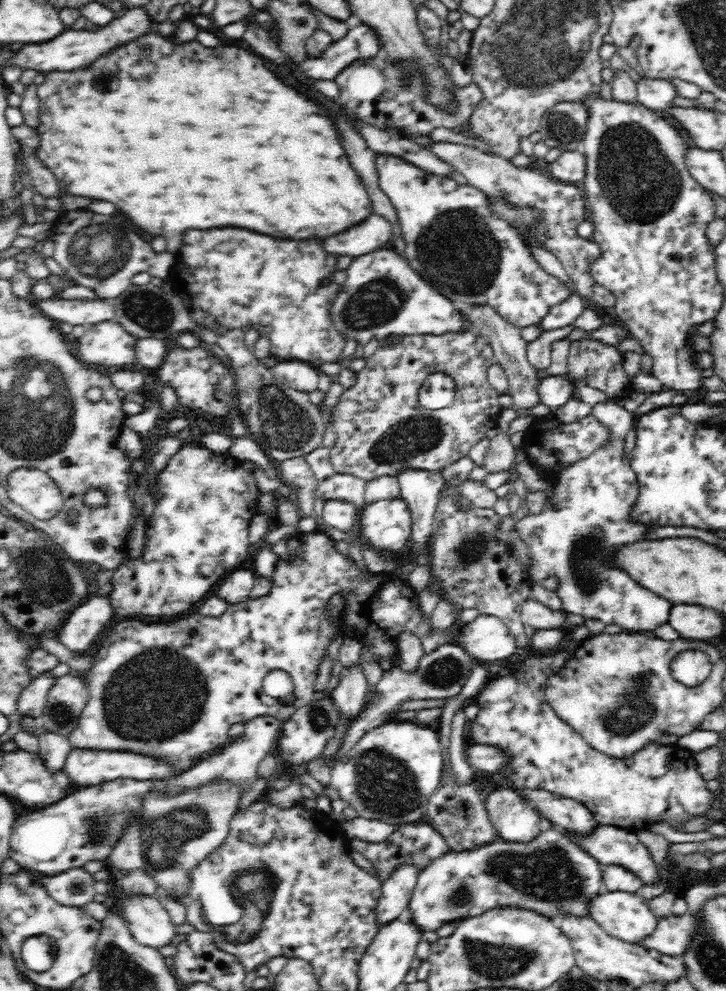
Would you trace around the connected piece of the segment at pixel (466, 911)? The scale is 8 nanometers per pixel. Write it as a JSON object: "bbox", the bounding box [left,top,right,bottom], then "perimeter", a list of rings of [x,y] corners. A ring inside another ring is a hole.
{"bbox":[405,826,604,931],"perimeter":[[[545,826],[541,831],[542,834],[538,834],[535,840],[528,843],[514,843],[498,839],[492,843],[480,846],[475,849],[469,849],[464,851],[452,851],[442,853],[440,856],[436,856],[426,868],[423,868],[418,875],[417,885],[415,886],[412,898],[410,899],[409,906],[405,913],[405,916],[410,916],[411,919],[424,931],[434,931],[436,928],[440,928],[442,924],[448,924],[450,922],[456,922],[459,919],[470,918],[470,916],[478,916],[483,912],[489,911],[494,908],[504,907],[516,907],[519,909],[526,909],[534,911],[540,916],[546,917],[554,922],[560,923],[566,915],[572,915],[577,917],[590,917],[589,908],[590,902],[595,896],[604,892],[603,886],[603,867],[590,853],[587,853],[584,849],[574,842],[574,840],[568,836],[564,836],[564,832],[558,828],[552,828]]]}

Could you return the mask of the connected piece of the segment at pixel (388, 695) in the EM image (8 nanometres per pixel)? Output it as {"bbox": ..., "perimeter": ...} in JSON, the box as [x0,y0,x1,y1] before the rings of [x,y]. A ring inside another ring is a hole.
{"bbox":[338,644,476,759],"perimeter":[[[446,644],[430,654],[425,654],[413,673],[404,672],[400,667],[394,666],[384,671],[381,680],[375,685],[376,694],[371,696],[365,710],[347,726],[338,759],[344,756],[350,750],[350,746],[356,744],[365,732],[388,722],[397,710],[402,710],[406,701],[450,699],[458,696],[472,672],[474,662],[476,662],[476,658],[464,648]]]}

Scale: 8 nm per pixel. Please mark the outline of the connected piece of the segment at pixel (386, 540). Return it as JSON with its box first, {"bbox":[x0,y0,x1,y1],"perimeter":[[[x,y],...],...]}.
{"bbox":[360,498,412,551],"perimeter":[[[403,498],[367,503],[360,512],[361,532],[376,551],[399,551],[411,535],[412,515]]]}

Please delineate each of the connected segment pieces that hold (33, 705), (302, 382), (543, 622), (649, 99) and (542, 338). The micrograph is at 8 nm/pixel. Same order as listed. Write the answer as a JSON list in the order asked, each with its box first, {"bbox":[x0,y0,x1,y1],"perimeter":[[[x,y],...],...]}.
[{"bbox":[17,672,56,720],"perimeter":[[[49,672],[41,673],[32,679],[31,683],[19,692],[17,699],[17,712],[20,720],[26,717],[38,718],[42,716],[47,704],[48,691],[55,683],[56,677]]]},{"bbox":[271,360,318,393],"perimeter":[[[279,360],[278,364],[271,369],[273,375],[292,389],[305,393],[318,388],[318,372],[314,366],[305,361]]]},{"bbox":[521,600,566,630],"perimeter":[[[526,600],[521,605],[521,620],[523,625],[535,630],[559,629],[566,619],[564,610],[552,610],[536,600]]]},{"bbox":[635,78,679,112],"perimeter":[[[642,78],[635,83],[637,102],[652,111],[661,112],[679,95],[670,80]]]},{"bbox":[526,324,575,371],"perimeter":[[[569,324],[564,328],[542,331],[536,340],[526,344],[527,360],[538,371],[547,369],[551,363],[552,344],[556,340],[562,340],[562,338],[569,336],[570,332],[575,329],[572,324]]]}]

